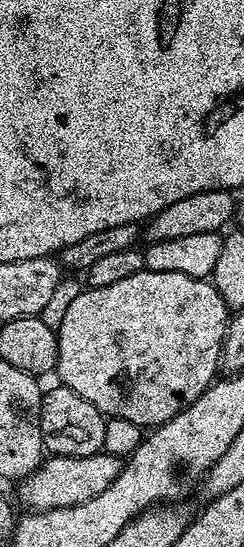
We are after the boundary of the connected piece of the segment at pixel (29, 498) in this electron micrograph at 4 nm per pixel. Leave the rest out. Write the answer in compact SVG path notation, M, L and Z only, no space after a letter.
M53 455L45 458L36 471L23 478L19 484L20 499L25 503L25 508L31 509L33 512L49 511L50 509L60 509L69 507L70 505L78 505L90 501L90 497L98 497L98 493L102 493L102 489L106 489L118 477L122 461L113 455L91 455L90 457L62 457L61 455Z

